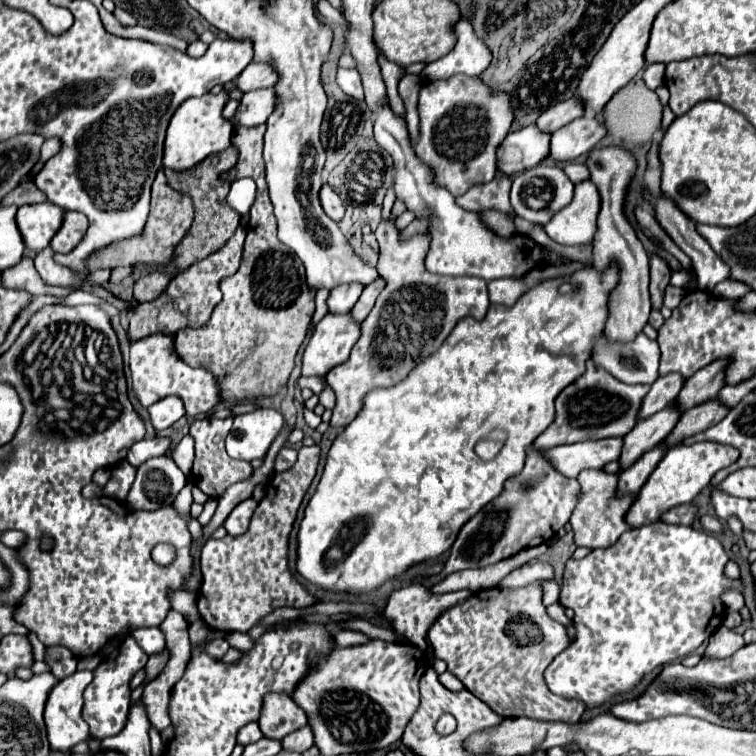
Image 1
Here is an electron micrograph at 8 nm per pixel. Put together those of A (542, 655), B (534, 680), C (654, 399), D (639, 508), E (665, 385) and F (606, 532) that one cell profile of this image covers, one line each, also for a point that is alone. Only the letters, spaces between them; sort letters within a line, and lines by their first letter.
A B
C E
D
F

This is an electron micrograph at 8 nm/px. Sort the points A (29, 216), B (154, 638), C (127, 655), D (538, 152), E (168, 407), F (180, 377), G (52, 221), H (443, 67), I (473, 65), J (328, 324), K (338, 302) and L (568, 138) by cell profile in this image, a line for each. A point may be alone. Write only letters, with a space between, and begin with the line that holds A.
A G
B
C
D
E
F
H I
J
K
L

